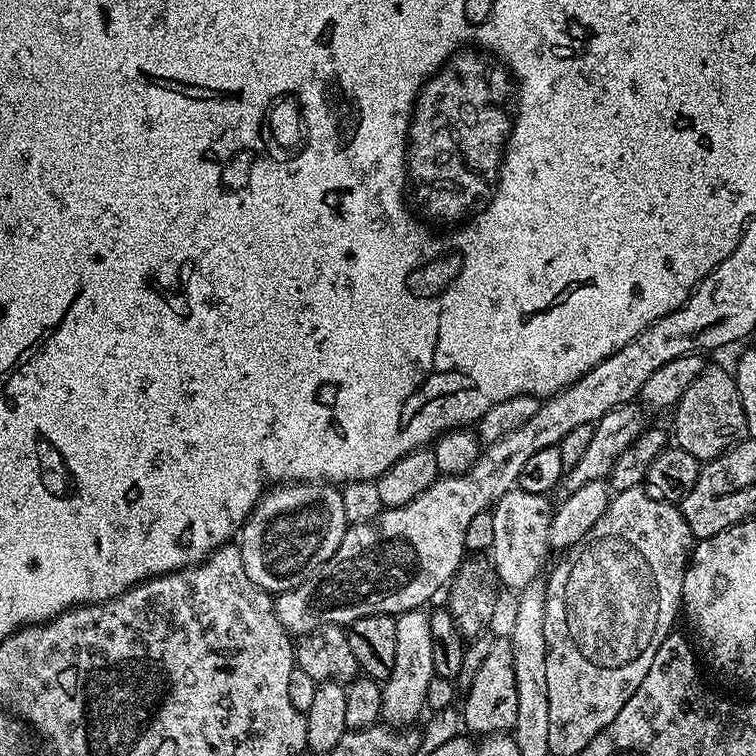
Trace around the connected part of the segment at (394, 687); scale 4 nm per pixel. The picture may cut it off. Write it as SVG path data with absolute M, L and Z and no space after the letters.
M415 608L409 612L402 612L396 617L398 626L398 646L394 650L394 670L383 681L381 717L392 726L408 726L412 719L426 708L426 690L430 687L430 678L436 675L434 666L434 620L427 616L424 608Z

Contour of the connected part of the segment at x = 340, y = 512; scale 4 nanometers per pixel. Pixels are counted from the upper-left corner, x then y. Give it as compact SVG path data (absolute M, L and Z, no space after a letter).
M284 482L269 487L238 533L242 566L246 566L246 574L250 574L250 578L258 582L262 590L273 594L288 592L305 579L304 571L307 568L315 569L334 555L349 527L346 510L342 507L342 494L337 485L327 482Z

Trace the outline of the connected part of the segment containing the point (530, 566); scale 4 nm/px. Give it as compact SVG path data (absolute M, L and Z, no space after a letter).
M519 486L502 494L490 511L494 518L494 542L490 549L490 563L501 585L521 590L533 583L544 564L544 551L549 551L548 527L552 522L554 504L548 496L524 492Z

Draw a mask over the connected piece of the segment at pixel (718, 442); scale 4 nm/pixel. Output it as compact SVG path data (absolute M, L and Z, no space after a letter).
M704 367L702 374L698 374L698 378L690 382L690 386L686 386L672 414L670 432L674 437L675 447L686 450L686 454L694 454L694 458L701 462L718 458L748 436L746 410L742 410L736 377L729 369L727 372L724 368Z

